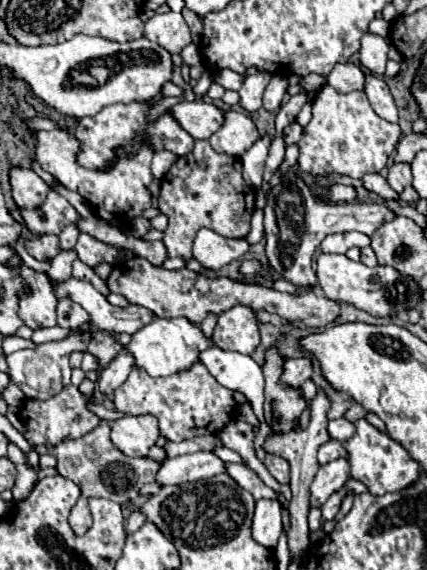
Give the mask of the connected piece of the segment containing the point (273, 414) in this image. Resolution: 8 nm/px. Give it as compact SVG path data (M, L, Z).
M276 346L266 350L266 362L262 366L266 386L264 386L264 418L274 434L288 434L296 430L298 418L308 408L302 388L286 386L280 376L284 370L286 358Z

